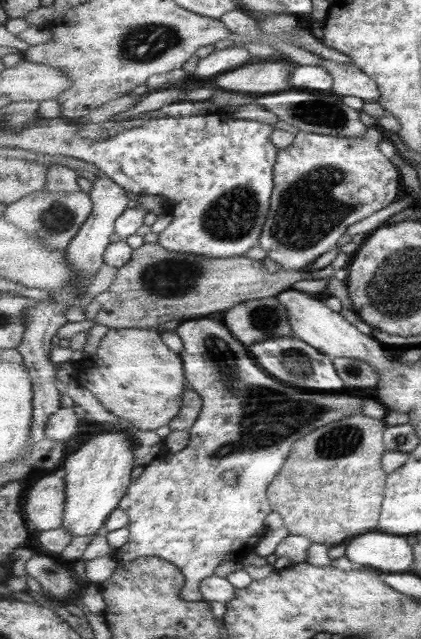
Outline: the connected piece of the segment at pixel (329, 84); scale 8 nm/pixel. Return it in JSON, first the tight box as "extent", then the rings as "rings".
{"extent":[290,65,334,93],"rings":[[[293,65],[290,86],[304,92],[332,93],[334,78],[320,65]]]}

